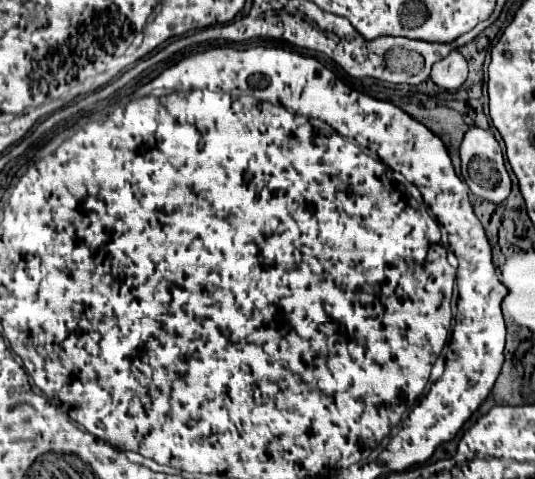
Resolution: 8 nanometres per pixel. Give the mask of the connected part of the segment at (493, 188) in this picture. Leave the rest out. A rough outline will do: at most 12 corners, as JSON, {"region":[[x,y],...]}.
{"region":[[470,127],[460,145],[474,197],[496,205],[512,181],[490,129]]}

